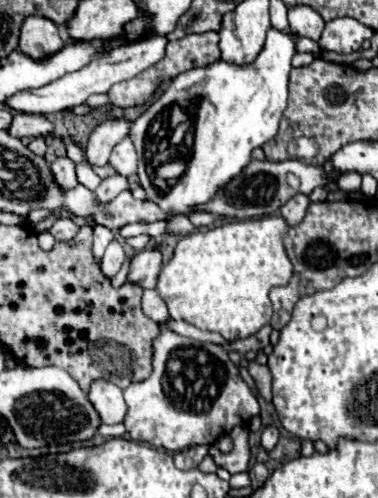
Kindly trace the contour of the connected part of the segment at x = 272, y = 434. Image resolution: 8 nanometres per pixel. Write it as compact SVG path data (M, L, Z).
M266 427L262 433L262 447L266 451L272 451L278 443L278 429L276 427Z

